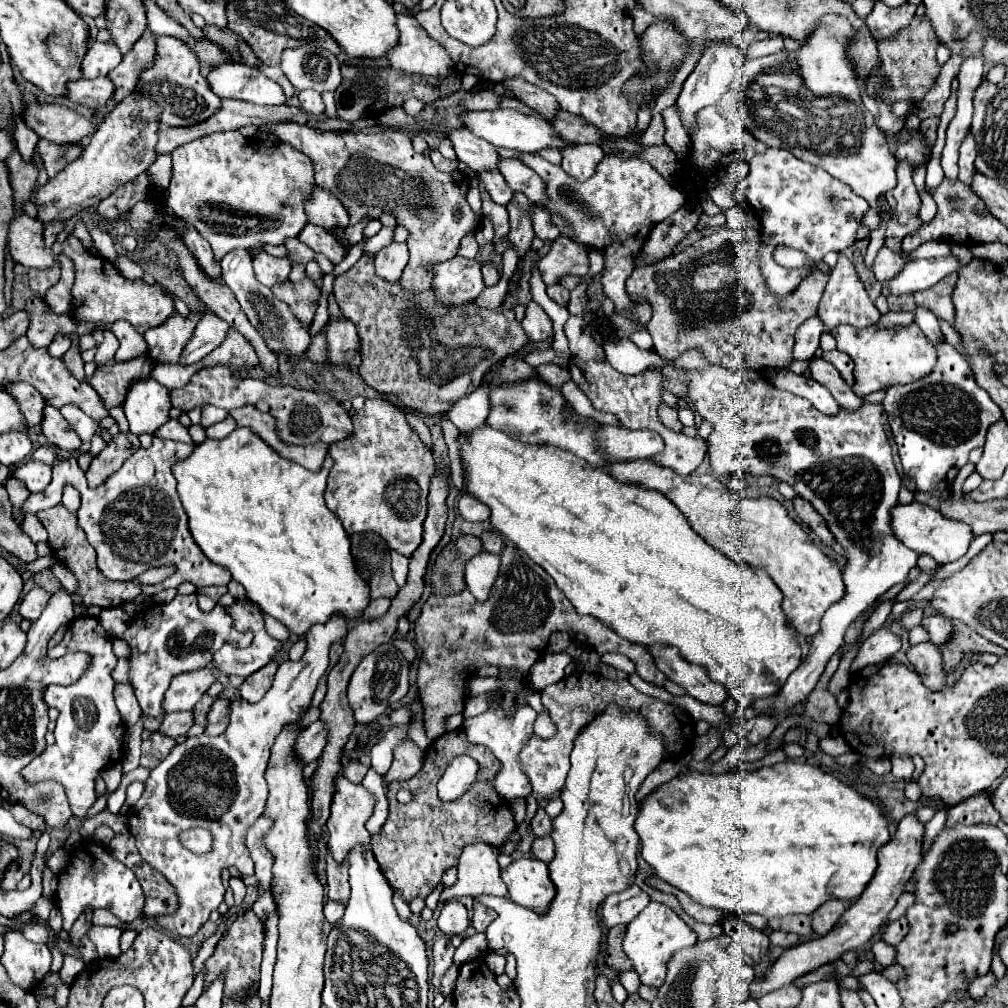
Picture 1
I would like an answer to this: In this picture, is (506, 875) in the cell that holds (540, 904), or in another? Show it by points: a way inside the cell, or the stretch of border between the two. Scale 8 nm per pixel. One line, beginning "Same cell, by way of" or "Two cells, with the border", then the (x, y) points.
Same cell, by way of (535, 903)

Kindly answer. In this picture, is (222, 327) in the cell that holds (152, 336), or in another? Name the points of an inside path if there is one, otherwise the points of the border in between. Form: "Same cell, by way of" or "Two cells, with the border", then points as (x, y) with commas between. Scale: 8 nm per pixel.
Two cells, with the border (178, 363), (181, 352), (188, 345), (190, 337), (193, 335), (203, 314)

